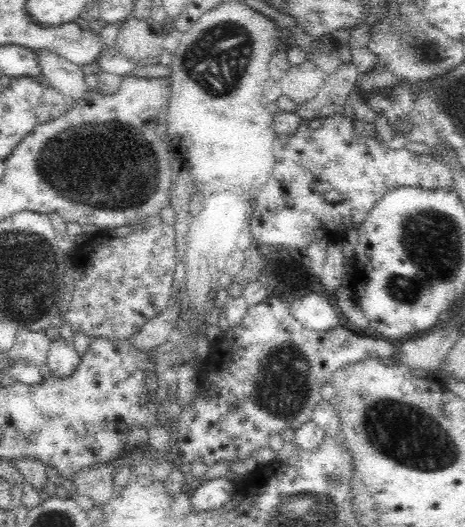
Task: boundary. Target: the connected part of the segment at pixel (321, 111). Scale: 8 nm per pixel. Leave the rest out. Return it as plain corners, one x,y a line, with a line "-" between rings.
346,56
346,62
336,69
336,73
326,76
318,95
299,104
295,112
302,120
342,114
345,99
354,90
358,77
356,64
349,61
349,57

